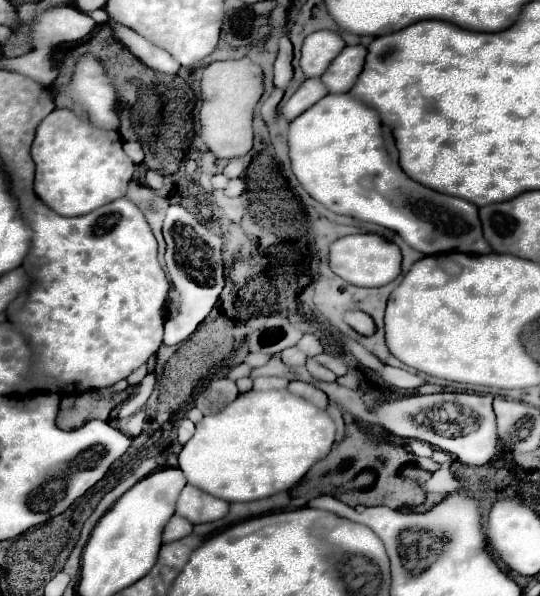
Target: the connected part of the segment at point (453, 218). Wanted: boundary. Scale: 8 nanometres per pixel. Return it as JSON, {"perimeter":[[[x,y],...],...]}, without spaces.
{"perimeter":[[[327,94],[323,100],[313,104],[301,116],[297,116],[287,130],[287,144],[289,144],[289,160],[291,170],[305,192],[329,208],[335,214],[351,216],[363,222],[379,224],[397,232],[411,248],[423,254],[443,254],[443,252],[465,252],[465,254],[487,254],[493,252],[487,240],[483,238],[479,216],[475,204],[439,194],[427,186],[417,184],[409,176],[403,176],[403,170],[393,166],[389,154],[383,146],[381,136],[381,122],[373,108],[363,104],[361,100],[351,98],[349,94]]]}

